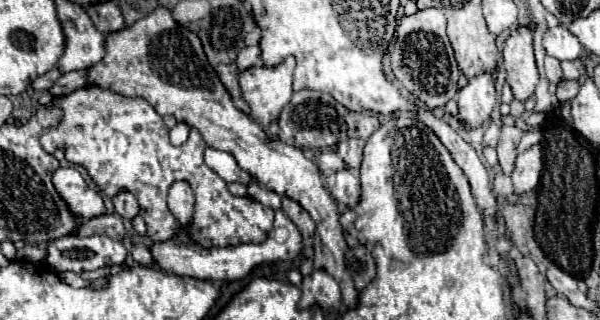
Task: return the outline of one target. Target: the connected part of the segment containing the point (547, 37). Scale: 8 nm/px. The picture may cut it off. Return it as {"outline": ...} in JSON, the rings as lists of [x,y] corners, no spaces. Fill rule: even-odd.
{"outline":[[[565,26],[549,28],[543,34],[543,46],[547,54],[557,60],[577,60],[583,54],[583,46]]]}

